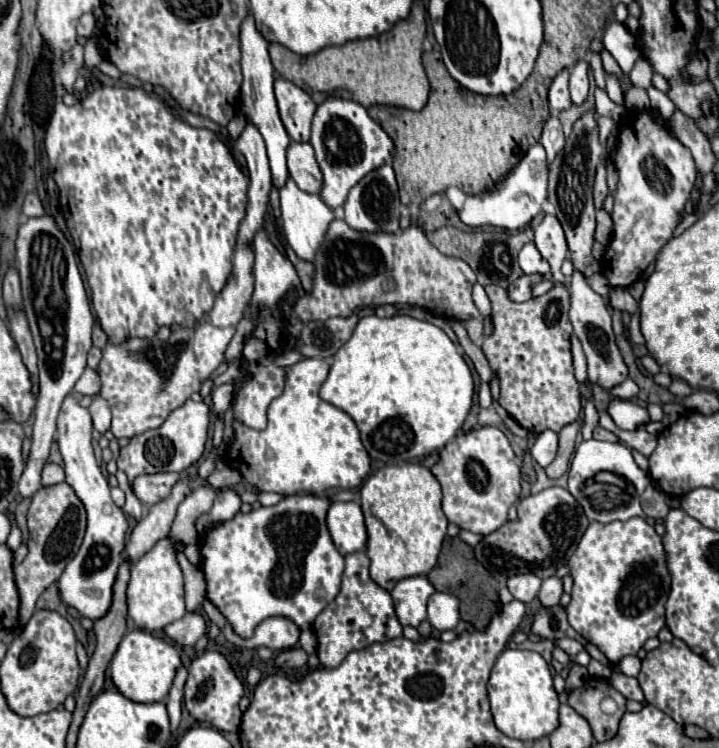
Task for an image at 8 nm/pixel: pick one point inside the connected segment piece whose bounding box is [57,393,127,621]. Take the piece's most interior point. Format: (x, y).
(86, 583)

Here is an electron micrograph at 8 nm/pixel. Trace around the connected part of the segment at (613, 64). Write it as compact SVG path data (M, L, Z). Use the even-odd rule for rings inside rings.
M603 49L603 51L601 51L601 59L603 59L603 67L605 67L605 71L607 71L607 73L621 75L621 69L619 69L617 61L613 59L613 55L611 55L607 49Z

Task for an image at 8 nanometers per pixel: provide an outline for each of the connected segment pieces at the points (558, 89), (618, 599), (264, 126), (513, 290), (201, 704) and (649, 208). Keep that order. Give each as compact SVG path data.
M563 69L551 83L549 87L549 105L553 111L563 111L563 109L569 109L573 103L571 103L571 97L569 97L569 87L567 87L567 81L569 81L569 71Z
M631 517L629 521L613 521L607 525L591 523L577 545L577 551L571 555L569 567L575 581L571 603L567 605L569 625L583 639L593 641L603 651L609 665L615 667L623 657L637 655L645 641L649 637L657 637L657 633L665 627L665 601L669 597L671 575L661 537L643 517Z
M249 13L241 25L241 53L243 53L243 57L241 57L241 67L243 67L241 101L243 101L243 113L251 123L257 125L257 129L261 131L263 139L265 139L269 165L271 165L271 173L273 173L273 185L279 189L289 179L285 153L287 153L291 139L289 139L289 135L279 119L279 111L277 111L277 103L275 103L275 95L273 95L273 65L271 65L267 47L269 47L269 43L261 37L261 33L255 27L253 15Z
M523 275L523 277L519 277L513 285L507 287L509 299L511 299L511 301L517 301L517 303L529 301L529 299L531 299L531 285L537 283L537 281L541 281L541 275L533 275L533 277Z
M203 651L189 665L189 677L185 683L185 707L197 721L207 721L219 731L237 731L241 723L239 699L243 695L243 685L235 675L235 669L227 657L219 651Z
M635 113L619 133L619 147L613 155L619 185L613 205L613 235L599 263L611 287L629 287L657 257L659 249L673 237L685 203L695 183L695 161L689 149L667 133L663 119L651 113Z

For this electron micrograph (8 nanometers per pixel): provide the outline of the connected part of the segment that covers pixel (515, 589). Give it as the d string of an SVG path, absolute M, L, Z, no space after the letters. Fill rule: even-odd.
M525 573L525 575L515 575L515 577L509 577L507 581L509 585L509 591L511 595L521 601L521 603L529 603L537 597L539 593L539 587L541 587L541 579L533 573Z

